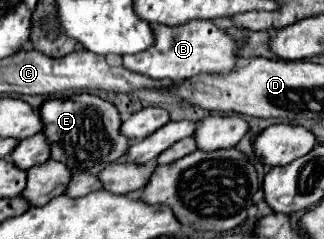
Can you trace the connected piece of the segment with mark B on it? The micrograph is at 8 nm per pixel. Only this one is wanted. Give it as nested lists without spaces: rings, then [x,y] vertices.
[[[190,20],[188,24],[180,26],[156,24],[152,26],[152,32],[154,32],[152,48],[146,48],[138,54],[122,56],[126,70],[144,74],[152,80],[182,82],[200,72],[228,72],[236,64],[236,42],[208,20]]]

